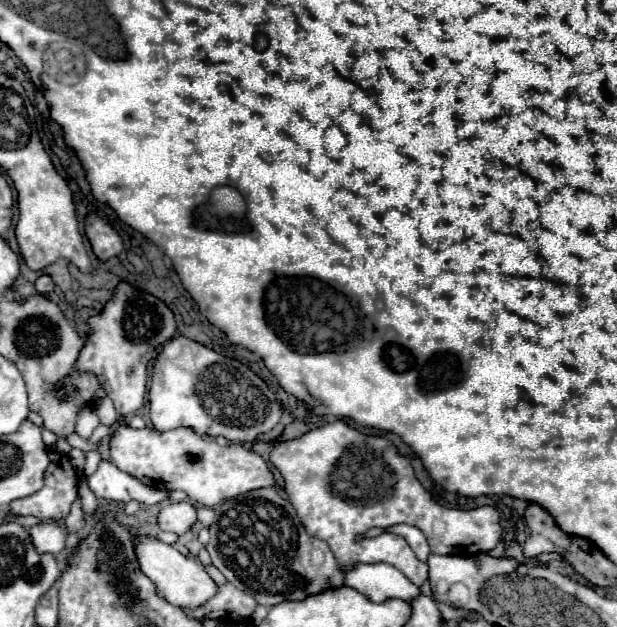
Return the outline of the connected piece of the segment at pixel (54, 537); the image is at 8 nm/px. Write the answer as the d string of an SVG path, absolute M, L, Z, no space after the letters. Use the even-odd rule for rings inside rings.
M50 522L34 524L30 528L30 536L32 536L32 542L40 554L44 554L44 552L58 554L64 550L64 544L66 544L64 528L58 524L50 524Z

